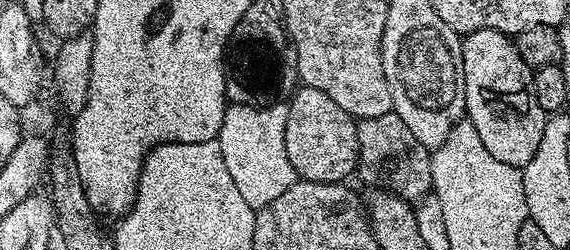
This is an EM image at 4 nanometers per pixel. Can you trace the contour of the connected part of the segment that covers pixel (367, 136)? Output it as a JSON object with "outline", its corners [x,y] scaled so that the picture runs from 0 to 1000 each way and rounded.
{"outline":[[[688,440],[682,456],[668,456],[668,472],[640,472],[623,500],[626,584],[630,588],[630,648],[626,704],[632,704],[658,760],[686,768],[716,808],[735,808],[758,764],[756,744],[756,608],[732,552],[725,552],[718,504],[704,488],[704,472]]]}

